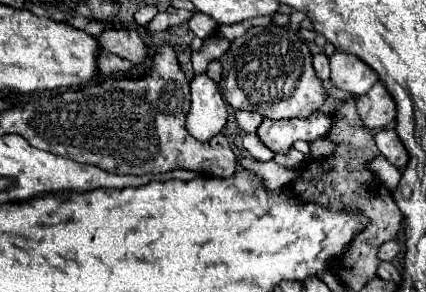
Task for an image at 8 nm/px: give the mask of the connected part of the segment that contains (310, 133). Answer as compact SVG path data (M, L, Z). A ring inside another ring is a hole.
M312 112L308 118L298 118L298 120L270 120L264 118L258 136L268 146L272 152L286 154L294 142L306 140L312 142L316 138L328 136L332 130L332 116L322 114L322 112Z

